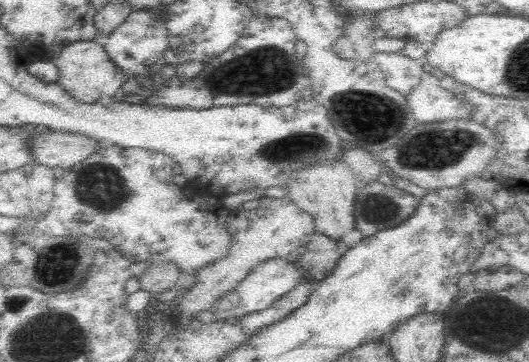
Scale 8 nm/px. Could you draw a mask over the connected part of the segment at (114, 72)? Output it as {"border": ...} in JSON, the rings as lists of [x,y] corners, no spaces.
{"border":[[[99,39],[75,42],[64,47],[59,51],[54,64],[57,68],[55,83],[81,103],[101,102],[105,106],[112,105],[119,96],[120,87],[126,80],[123,72],[109,59],[102,41]]]}

